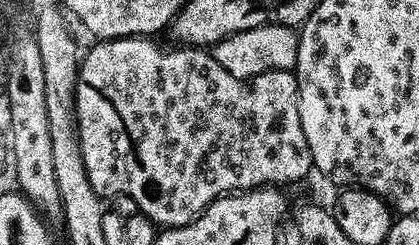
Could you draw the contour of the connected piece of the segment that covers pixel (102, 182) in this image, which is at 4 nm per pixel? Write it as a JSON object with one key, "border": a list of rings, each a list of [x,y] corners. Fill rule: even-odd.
{"border":[[[118,35],[94,43],[89,53],[84,53],[77,69],[77,87],[73,91],[73,107],[77,114],[77,133],[83,150],[83,166],[95,194],[108,198],[115,194],[127,194],[138,203],[138,212],[162,229],[178,228],[189,224],[211,202],[235,192],[249,192],[253,188],[286,186],[304,178],[313,168],[311,150],[307,146],[307,134],[303,134],[303,122],[299,122],[299,98],[297,78],[292,71],[267,71],[247,80],[229,74],[216,61],[212,51],[201,48],[164,48],[153,38]]]}

